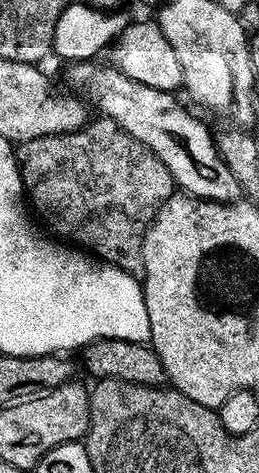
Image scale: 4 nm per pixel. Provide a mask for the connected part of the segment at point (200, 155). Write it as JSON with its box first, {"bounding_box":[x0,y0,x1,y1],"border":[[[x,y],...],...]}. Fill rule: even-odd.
{"bounding_box":[70,60,242,202],"border":[[[93,60],[70,63],[72,82],[89,95],[88,103],[98,108],[100,115],[113,120],[131,138],[143,142],[167,166],[174,185],[182,193],[198,196],[201,200],[232,202],[242,195],[239,182],[227,170],[223,158],[217,152],[214,133],[197,116],[192,116],[171,92],[160,92],[143,82],[127,78],[118,68],[108,63],[97,65]],[[106,64],[106,65],[105,65]]]}

